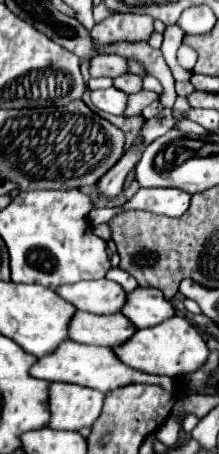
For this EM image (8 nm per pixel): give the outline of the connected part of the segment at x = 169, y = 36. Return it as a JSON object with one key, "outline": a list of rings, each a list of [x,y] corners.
{"outline":[[[178,25],[166,27],[166,31],[164,31],[164,43],[162,43],[162,53],[164,53],[164,59],[166,59],[168,67],[172,69],[174,77],[176,77],[178,81],[184,81],[184,79],[188,81],[190,75],[188,75],[184,69],[180,69],[180,65],[178,65],[178,61],[176,61],[176,49],[180,47],[182,39],[184,39],[184,31],[182,31]]]}

